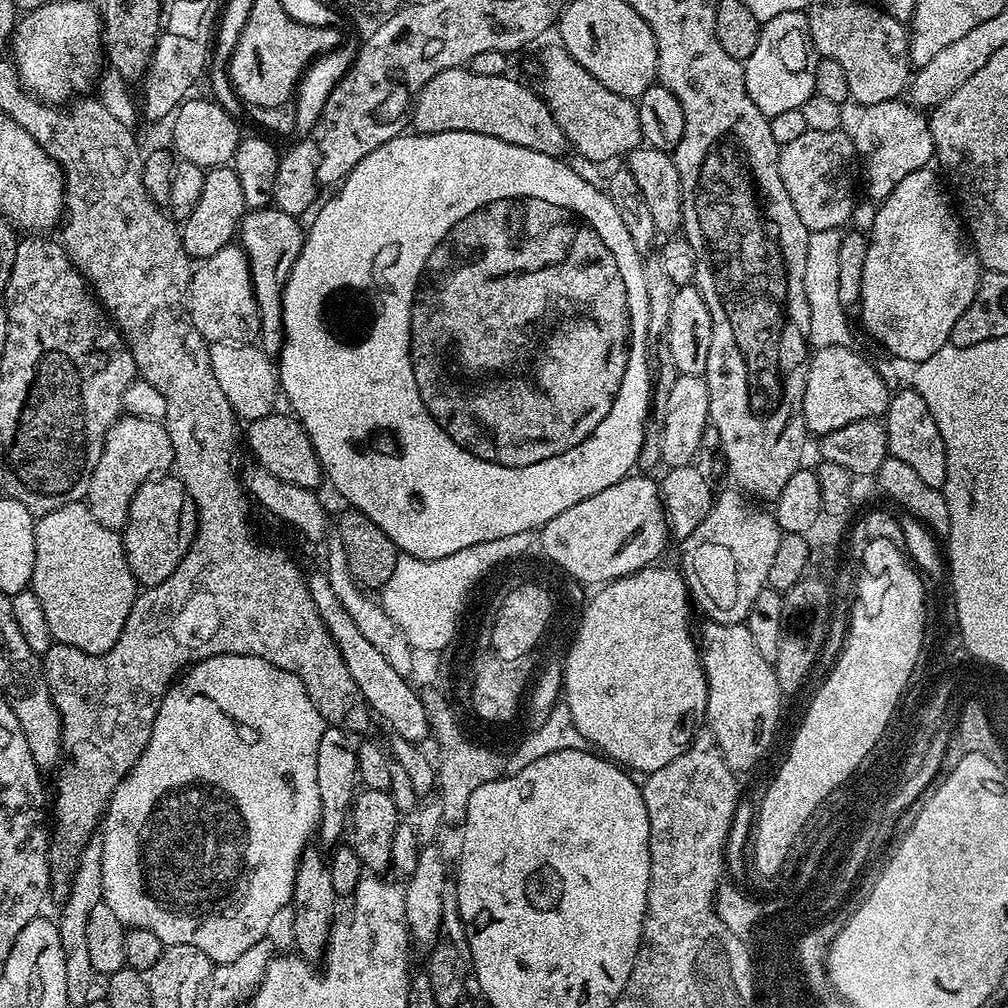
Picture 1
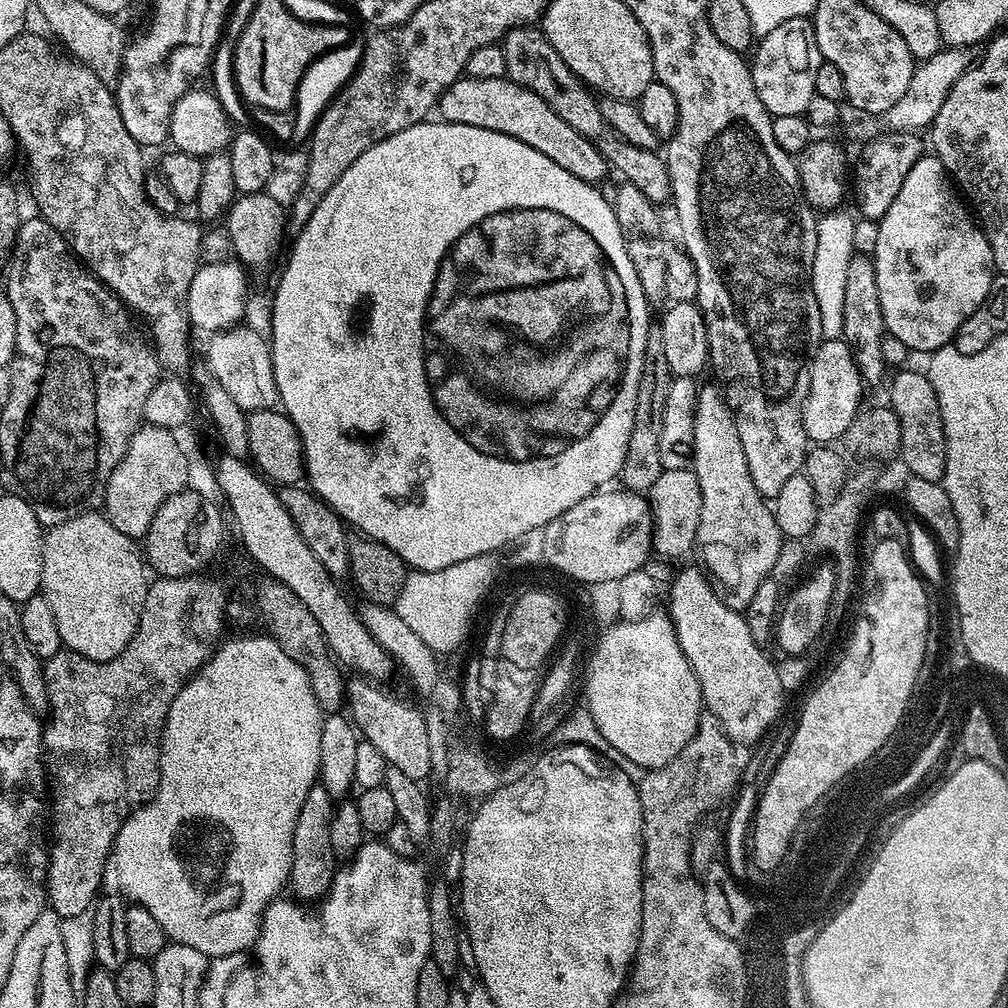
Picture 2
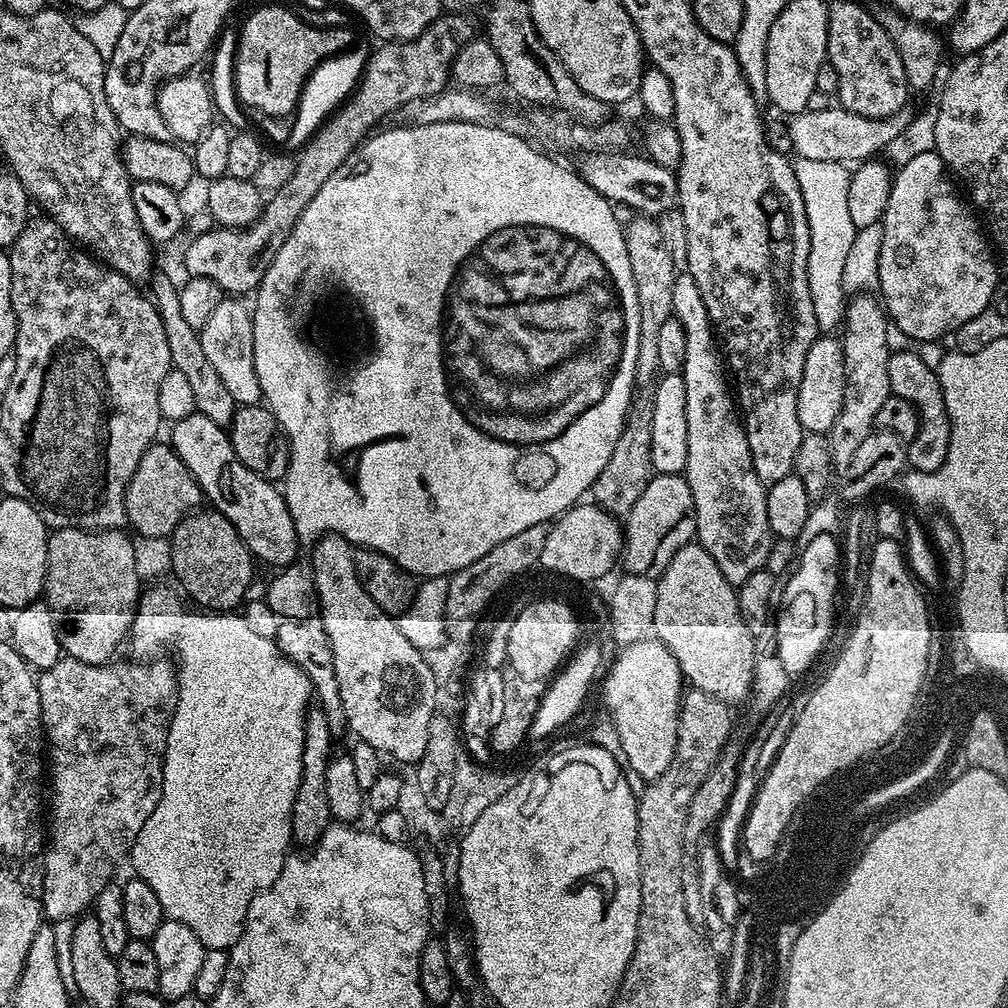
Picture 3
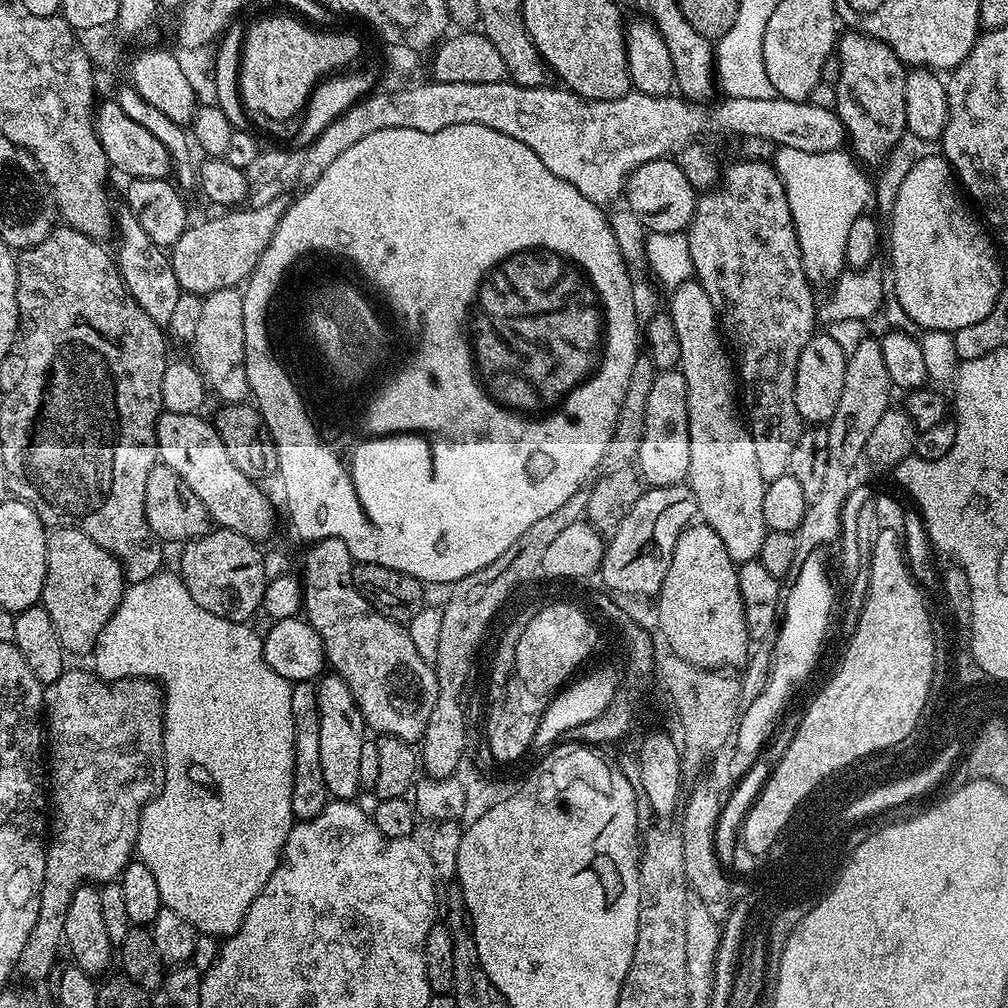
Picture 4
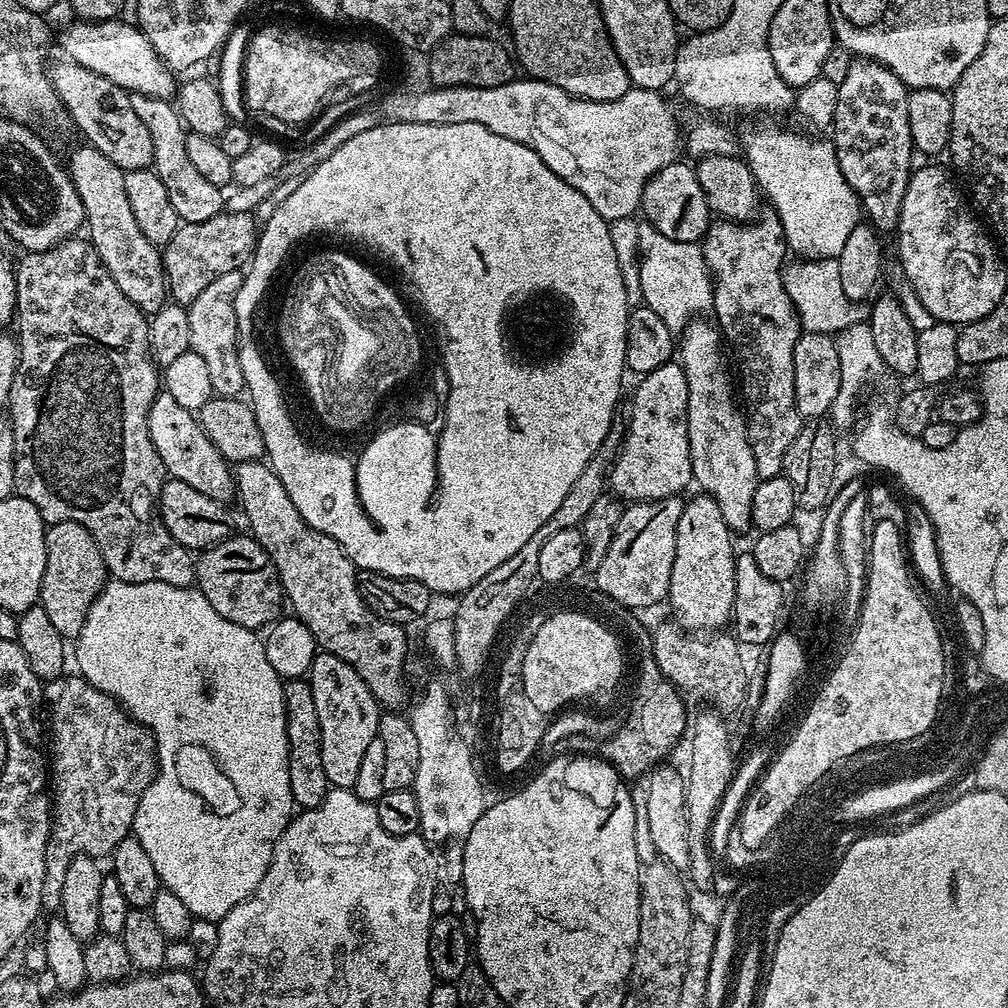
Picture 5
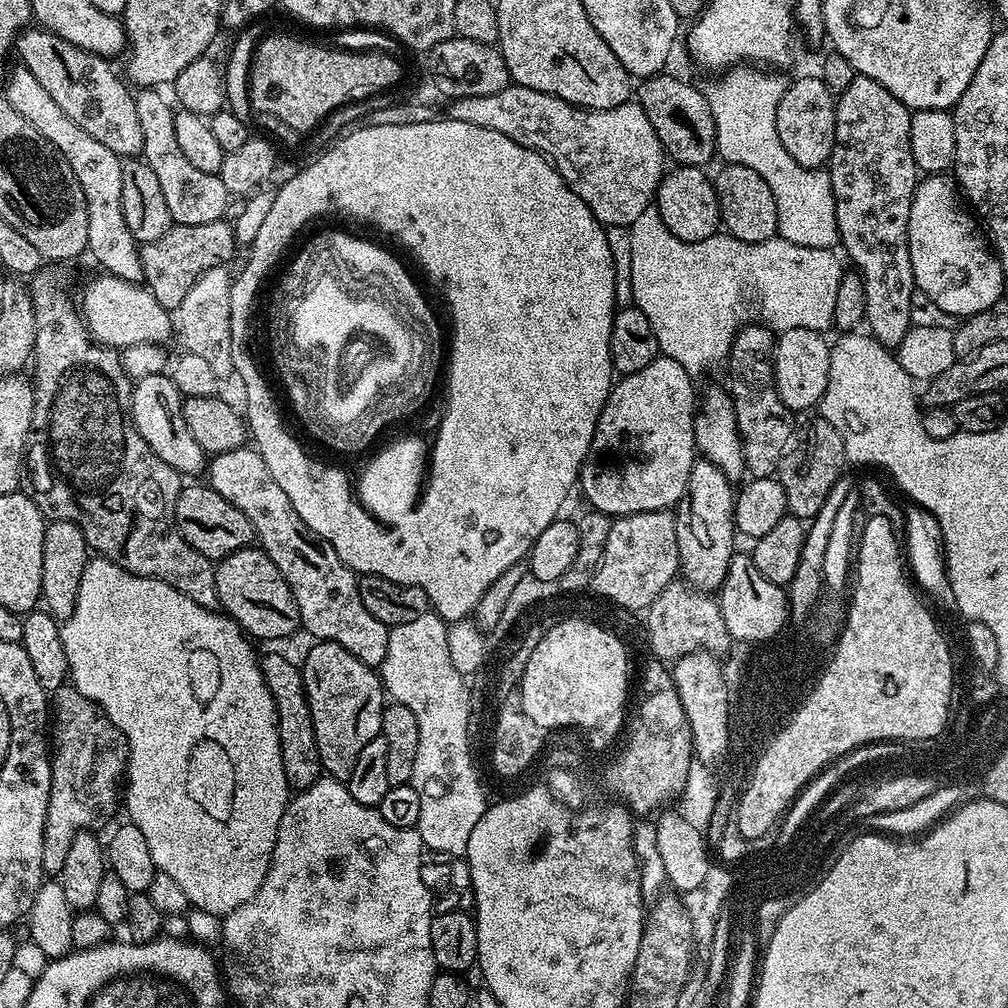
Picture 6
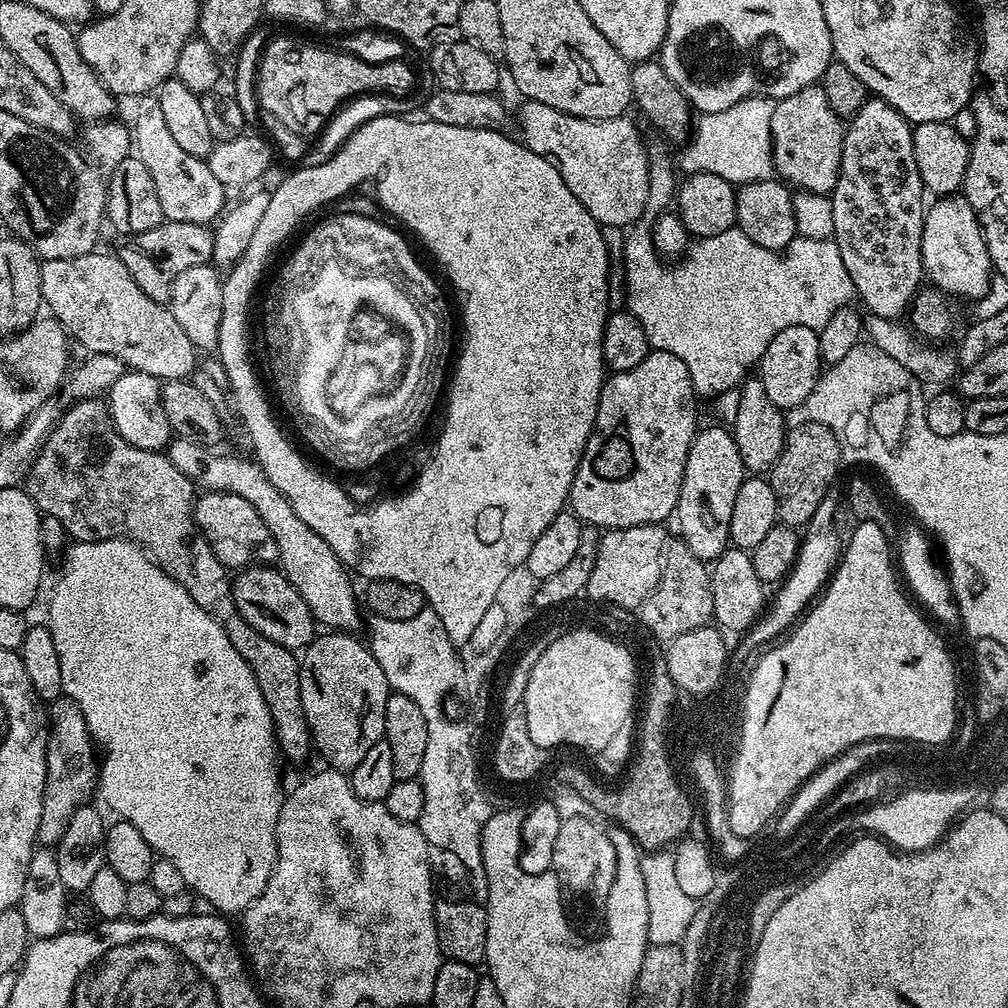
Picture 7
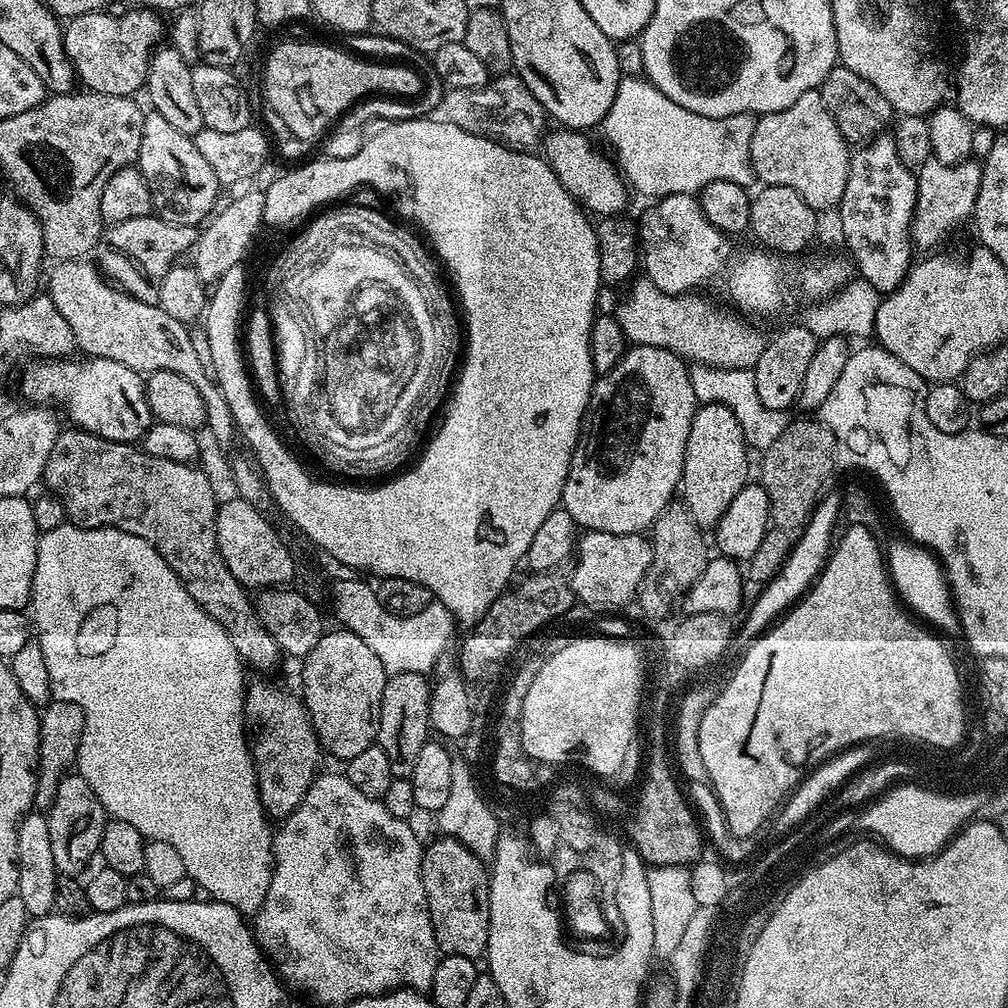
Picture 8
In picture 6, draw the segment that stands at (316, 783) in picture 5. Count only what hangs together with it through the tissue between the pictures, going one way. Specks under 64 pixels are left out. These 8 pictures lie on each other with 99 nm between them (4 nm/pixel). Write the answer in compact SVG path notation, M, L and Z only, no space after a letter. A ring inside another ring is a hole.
M280 652L263 653L260 656L260 669L276 707L278 738L282 750L282 770L286 770L289 789L301 792L314 786L314 782L318 782L322 775L318 742L314 738L314 722L304 693L304 673L297 665L295 668Z

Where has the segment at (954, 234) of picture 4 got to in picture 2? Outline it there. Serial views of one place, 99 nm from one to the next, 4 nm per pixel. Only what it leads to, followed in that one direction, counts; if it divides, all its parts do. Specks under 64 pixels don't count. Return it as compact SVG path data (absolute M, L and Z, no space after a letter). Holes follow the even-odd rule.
M921 154L910 166L910 174L902 178L898 194L878 221L877 242L870 257L885 333L923 354L937 352L955 341L958 326L982 306L994 275L990 242L935 154Z

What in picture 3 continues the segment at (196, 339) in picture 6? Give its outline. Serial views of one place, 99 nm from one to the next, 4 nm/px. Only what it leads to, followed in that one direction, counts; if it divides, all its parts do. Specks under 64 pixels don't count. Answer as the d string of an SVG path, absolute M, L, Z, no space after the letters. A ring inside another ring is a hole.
M224 298L218 306L214 306L214 314L210 314L210 318L206 318L204 325L198 329L200 333L200 341L202 342L202 350L206 354L214 370L218 370L222 383L226 386L226 390L230 390L230 394L236 400L237 405L260 404L262 397L260 387L258 386L258 374L254 370L254 334L252 333L252 309L245 301L240 298Z

